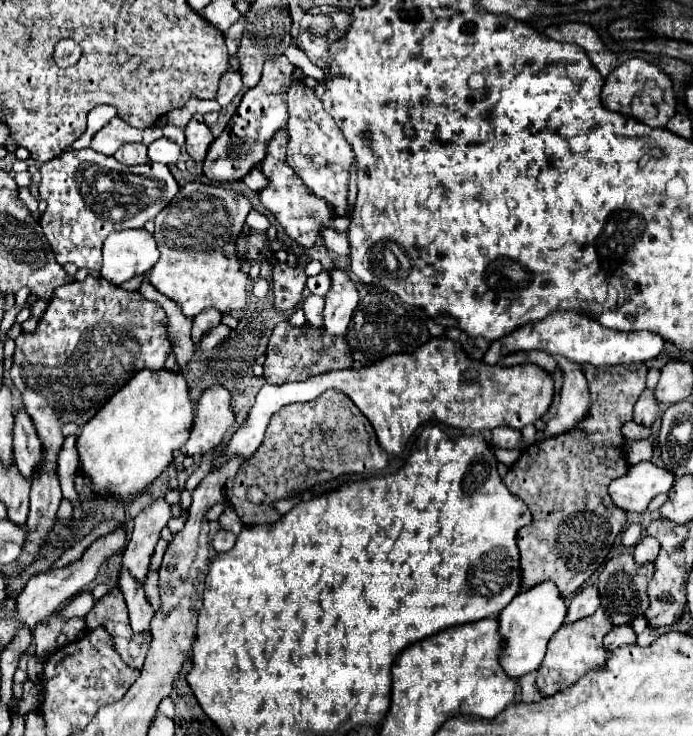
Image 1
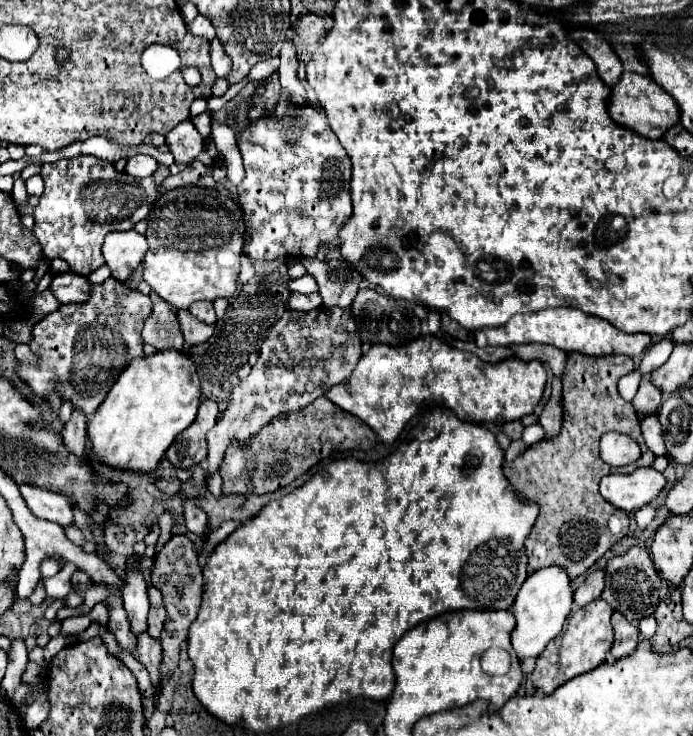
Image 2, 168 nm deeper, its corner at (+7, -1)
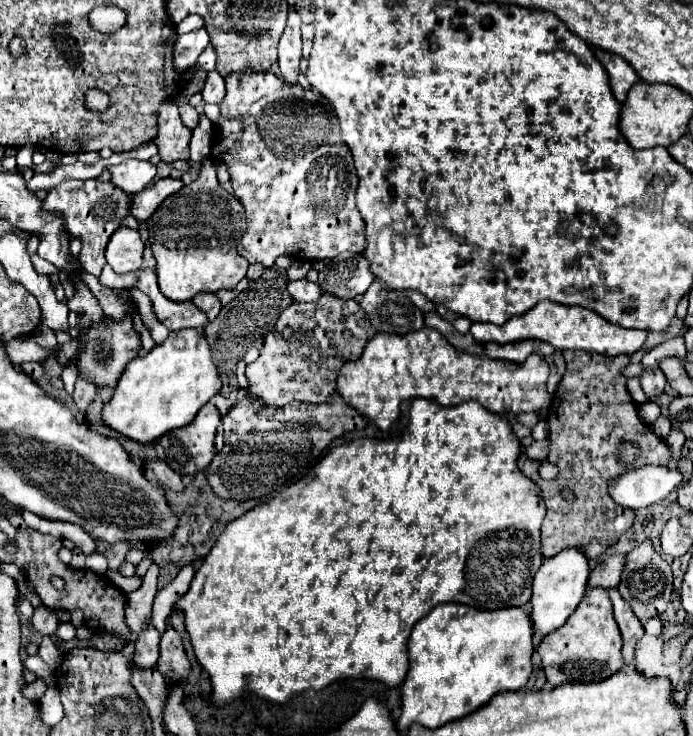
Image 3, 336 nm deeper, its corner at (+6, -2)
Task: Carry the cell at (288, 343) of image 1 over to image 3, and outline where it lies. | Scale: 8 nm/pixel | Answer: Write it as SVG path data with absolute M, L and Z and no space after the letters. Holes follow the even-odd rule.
M323 294L315 304L293 302L265 336L261 356L247 366L247 394L275 408L293 400L309 404L325 402L335 392L339 366L359 360L369 340L369 328L371 322L355 300Z

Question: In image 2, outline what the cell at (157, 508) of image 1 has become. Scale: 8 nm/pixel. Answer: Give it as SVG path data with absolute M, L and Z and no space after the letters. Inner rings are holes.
M128 569L128 577L124 579L124 591L122 591L122 601L124 601L124 609L130 621L130 629L134 635L140 635L144 631L148 631L148 597L146 597L146 583L142 579L142 575L138 571L130 571Z

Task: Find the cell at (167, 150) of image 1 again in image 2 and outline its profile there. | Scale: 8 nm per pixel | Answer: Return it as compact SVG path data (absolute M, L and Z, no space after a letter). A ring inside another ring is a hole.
M134 155L128 159L126 167L124 167L124 173L126 175L132 175L136 179L144 179L144 177L150 177L154 171L156 171L158 163L154 157L150 155Z

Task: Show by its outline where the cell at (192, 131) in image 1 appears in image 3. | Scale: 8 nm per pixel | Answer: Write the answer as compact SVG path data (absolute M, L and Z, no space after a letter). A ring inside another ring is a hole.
M161 104L159 108L159 134L155 144L163 162L189 160L189 140L193 130L187 128L173 104Z

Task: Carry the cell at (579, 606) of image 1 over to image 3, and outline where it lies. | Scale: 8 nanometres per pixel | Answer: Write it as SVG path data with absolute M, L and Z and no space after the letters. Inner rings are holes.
M621 554L601 558L601 562L589 574L589 586L587 588L595 588L595 586L605 588L605 590L615 588L619 584L623 564L625 564L625 556L621 556Z

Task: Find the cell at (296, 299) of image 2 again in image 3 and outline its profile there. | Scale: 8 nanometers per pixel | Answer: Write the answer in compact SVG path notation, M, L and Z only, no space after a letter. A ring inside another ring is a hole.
M305 278L303 280L295 280L295 282L289 282L287 284L287 292L291 294L291 298L295 302L317 302L321 298L321 294L323 294L317 284L307 282Z

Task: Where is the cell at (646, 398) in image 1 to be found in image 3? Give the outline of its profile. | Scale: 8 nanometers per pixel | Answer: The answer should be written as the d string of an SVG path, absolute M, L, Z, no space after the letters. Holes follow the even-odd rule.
M629 364L625 372L641 372L641 388L649 400L655 400L657 396L663 394L667 378L659 368L645 370L641 364Z

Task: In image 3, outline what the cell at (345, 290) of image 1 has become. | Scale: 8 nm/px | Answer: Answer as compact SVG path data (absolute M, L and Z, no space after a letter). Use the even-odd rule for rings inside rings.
M341 254L319 270L319 288L337 298L349 300L365 294L373 274L369 272L369 262L361 254Z

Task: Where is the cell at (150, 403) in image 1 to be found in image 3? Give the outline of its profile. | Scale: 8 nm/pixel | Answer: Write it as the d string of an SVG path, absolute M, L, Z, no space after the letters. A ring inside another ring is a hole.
M199 330L171 332L169 338L155 346L147 356L133 358L121 374L113 398L103 406L101 420L121 436L137 444L153 444L165 432L183 428L193 422L201 406L205 406L221 388L217 368L211 362L211 350Z

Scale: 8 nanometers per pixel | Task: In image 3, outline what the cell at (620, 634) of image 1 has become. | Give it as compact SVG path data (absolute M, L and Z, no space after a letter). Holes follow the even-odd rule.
M617 588L609 590L609 598L613 602L615 620L619 624L621 636L623 636L623 658L625 658L625 662L631 662L635 658L635 644L641 640L645 630L643 630L641 622L633 616L633 610L629 608L629 604L625 604L625 600L617 592Z

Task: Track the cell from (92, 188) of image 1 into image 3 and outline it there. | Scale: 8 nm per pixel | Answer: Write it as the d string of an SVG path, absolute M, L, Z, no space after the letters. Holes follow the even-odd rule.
M99 178L89 180L63 180L61 184L45 190L45 198L41 200L43 212L57 212L61 216L63 228L71 238L79 238L83 248L79 254L81 268L93 276L99 276L105 260L105 246L111 238L111 234L121 226L121 222L131 214L129 204L133 196L127 192L121 192L121 188L113 188L111 182L101 182Z

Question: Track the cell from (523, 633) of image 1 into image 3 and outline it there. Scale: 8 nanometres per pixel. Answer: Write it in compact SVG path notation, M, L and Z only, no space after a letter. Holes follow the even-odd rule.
M575 548L563 550L561 554L543 560L541 568L533 578L533 596L529 600L529 606L531 606L529 618L533 624L533 632L539 638L545 638L553 630L561 628L567 622L567 618L575 612L575 608L579 606L587 590L587 578L589 578L587 558Z

